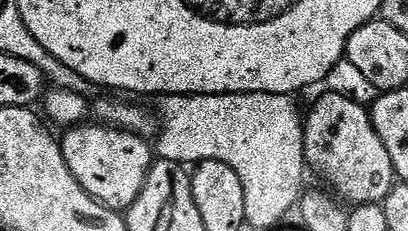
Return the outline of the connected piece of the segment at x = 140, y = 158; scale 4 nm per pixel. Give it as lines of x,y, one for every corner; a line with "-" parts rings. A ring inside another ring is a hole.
85,123
69,128
65,137
60,141
60,150
64,152
64,158
72,173
78,179
78,183
98,203
102,203
108,209
127,211
138,199
142,187
146,183
148,173
154,164
154,149
148,145
143,136
138,133
127,133
125,129
113,129
112,126
103,123

